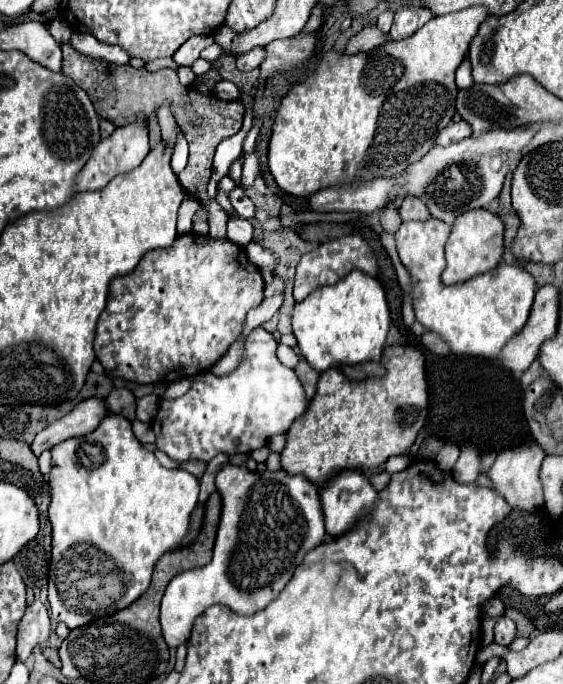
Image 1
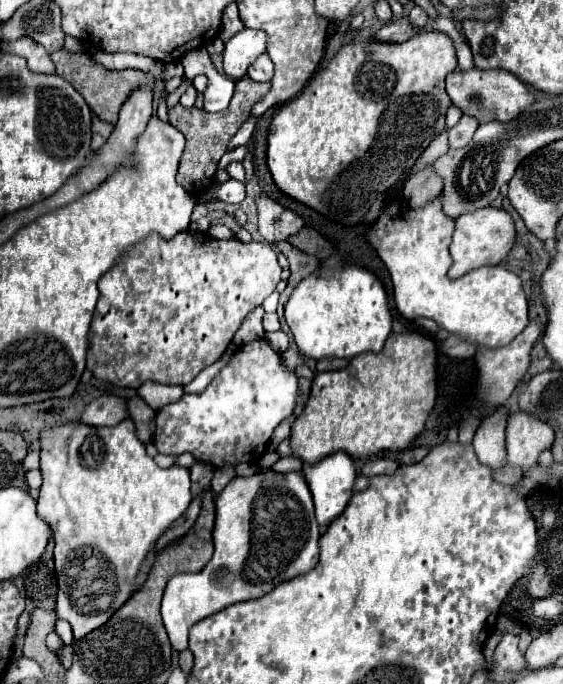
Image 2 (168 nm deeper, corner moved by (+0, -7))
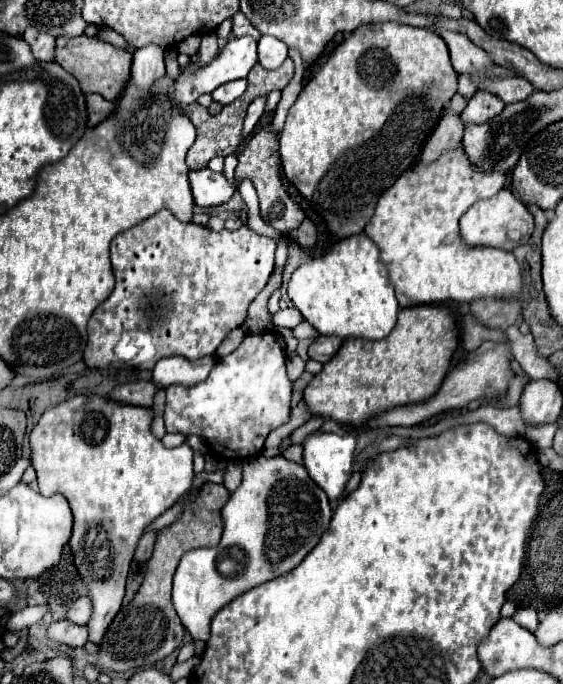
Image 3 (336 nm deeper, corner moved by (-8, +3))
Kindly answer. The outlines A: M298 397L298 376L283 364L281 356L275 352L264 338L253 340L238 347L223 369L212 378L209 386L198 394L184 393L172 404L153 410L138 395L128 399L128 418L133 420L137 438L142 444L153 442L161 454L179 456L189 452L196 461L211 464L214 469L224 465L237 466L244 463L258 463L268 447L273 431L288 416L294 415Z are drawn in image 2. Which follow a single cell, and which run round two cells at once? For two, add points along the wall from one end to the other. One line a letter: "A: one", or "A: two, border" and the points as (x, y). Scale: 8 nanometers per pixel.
A: two, border (156, 411), (155, 426), (152, 441)

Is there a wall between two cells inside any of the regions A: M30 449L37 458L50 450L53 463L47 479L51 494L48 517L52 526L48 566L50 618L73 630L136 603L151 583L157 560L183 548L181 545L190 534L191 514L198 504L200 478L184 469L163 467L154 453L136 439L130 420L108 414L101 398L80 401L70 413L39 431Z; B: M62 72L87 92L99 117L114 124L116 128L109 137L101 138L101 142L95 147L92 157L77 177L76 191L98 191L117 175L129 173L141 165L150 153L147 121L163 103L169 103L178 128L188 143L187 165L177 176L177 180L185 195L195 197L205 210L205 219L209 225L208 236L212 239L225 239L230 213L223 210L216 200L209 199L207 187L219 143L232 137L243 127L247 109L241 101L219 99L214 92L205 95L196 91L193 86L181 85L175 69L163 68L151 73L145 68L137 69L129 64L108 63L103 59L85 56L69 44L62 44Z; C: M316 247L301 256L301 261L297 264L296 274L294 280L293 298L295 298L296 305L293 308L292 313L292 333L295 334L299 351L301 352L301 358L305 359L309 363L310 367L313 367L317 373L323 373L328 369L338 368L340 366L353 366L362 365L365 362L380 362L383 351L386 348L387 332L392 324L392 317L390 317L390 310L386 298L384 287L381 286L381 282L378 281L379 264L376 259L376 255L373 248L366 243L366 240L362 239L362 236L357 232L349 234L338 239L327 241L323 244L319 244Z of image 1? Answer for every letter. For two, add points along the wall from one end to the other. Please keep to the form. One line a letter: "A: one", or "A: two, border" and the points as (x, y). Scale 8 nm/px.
A: two, border (108, 414), (87, 434), (66, 438), (50, 450)
B: two, border (146, 121), (140, 117), (133, 122), (116, 128)
C: two, border (377, 278), (358, 269), (352, 270), (332, 284), (319, 286), (303, 300), (296, 303)

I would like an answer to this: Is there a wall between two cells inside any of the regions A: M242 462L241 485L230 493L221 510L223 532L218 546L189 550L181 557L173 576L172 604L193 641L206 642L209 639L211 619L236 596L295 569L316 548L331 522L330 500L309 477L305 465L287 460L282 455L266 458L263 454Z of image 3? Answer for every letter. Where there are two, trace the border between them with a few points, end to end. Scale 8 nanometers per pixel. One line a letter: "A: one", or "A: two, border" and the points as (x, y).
A: one

